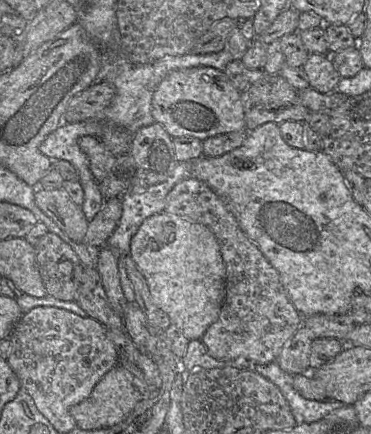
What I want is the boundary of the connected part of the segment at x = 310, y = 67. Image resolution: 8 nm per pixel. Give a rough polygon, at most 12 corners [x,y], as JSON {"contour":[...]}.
{"contour":[[311,53],[302,69],[310,87],[335,91],[341,79],[328,54]]}

